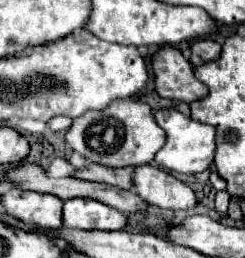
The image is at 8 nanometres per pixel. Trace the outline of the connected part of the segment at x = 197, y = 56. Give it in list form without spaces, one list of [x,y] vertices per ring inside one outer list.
[[[211,38],[197,40],[191,46],[191,64],[195,68],[201,66],[201,64],[207,64],[211,60],[217,60],[217,56],[221,56],[221,46],[215,40],[211,40]]]

